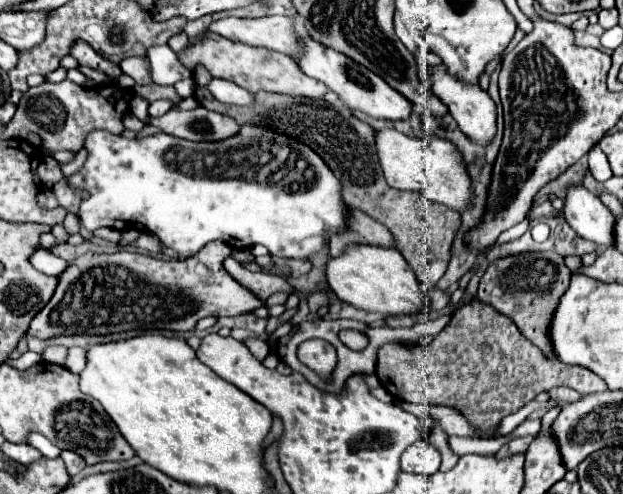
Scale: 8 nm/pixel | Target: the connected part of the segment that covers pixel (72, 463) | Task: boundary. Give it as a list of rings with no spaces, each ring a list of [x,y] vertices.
[[[62,450],[60,456],[62,456],[62,460],[66,462],[66,468],[68,468],[70,476],[76,476],[76,474],[84,468],[84,460],[80,458],[80,454],[74,454],[74,452],[70,452],[70,450]]]

